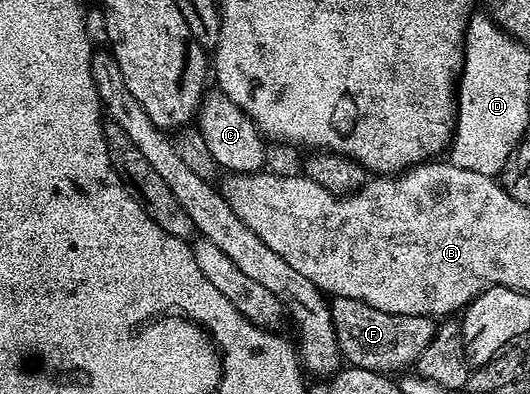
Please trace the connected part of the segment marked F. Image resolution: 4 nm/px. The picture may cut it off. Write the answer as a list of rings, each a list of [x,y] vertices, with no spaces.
[[[336,297],[330,301],[332,327],[336,331],[338,351],[353,368],[367,369],[373,373],[394,375],[397,369],[413,366],[424,355],[424,347],[432,343],[436,321],[420,315],[392,315],[388,311],[376,311],[368,303]]]

